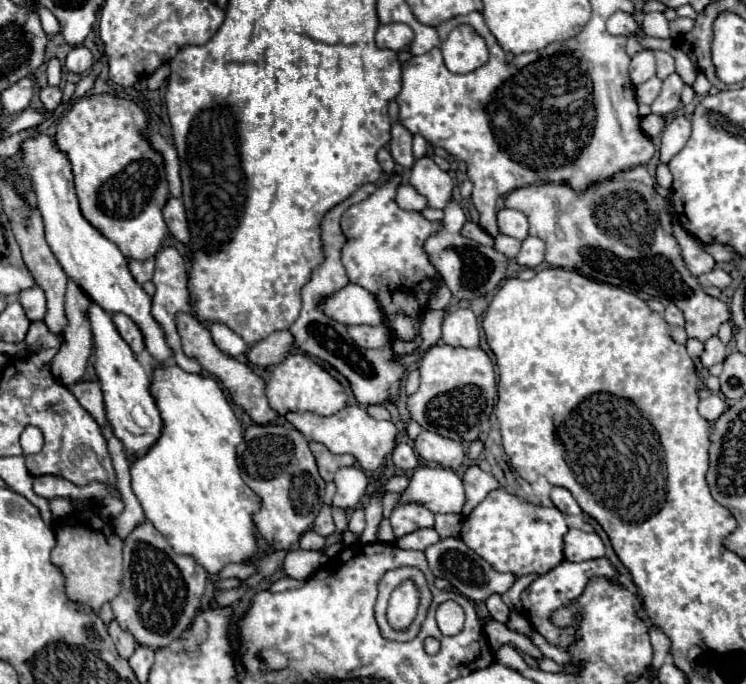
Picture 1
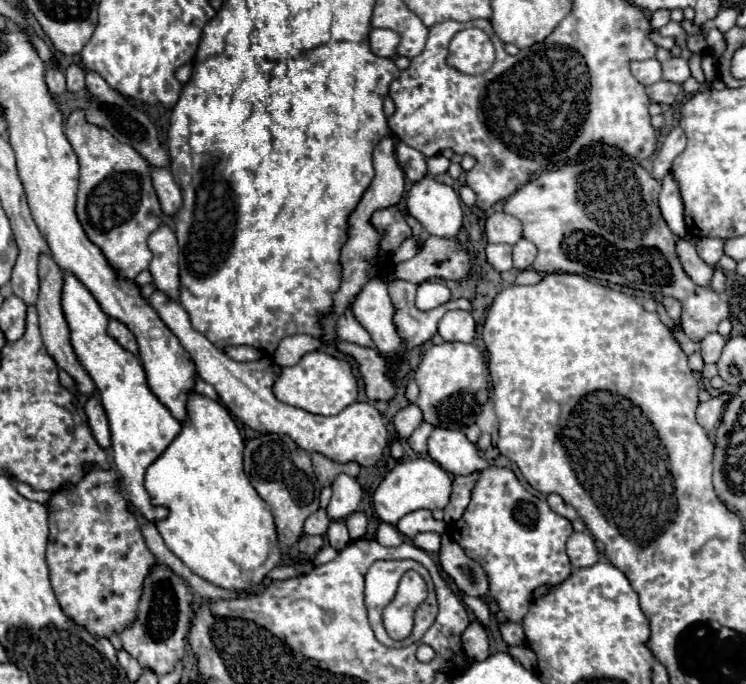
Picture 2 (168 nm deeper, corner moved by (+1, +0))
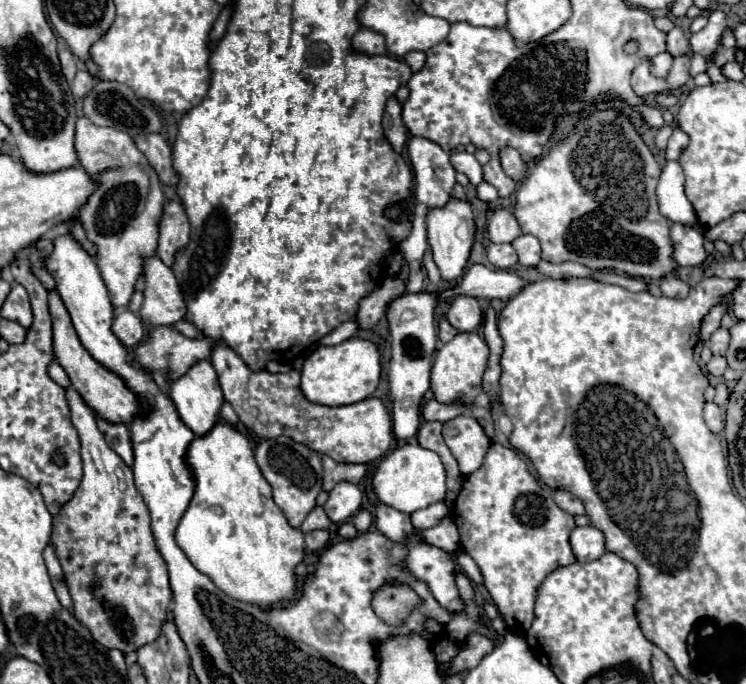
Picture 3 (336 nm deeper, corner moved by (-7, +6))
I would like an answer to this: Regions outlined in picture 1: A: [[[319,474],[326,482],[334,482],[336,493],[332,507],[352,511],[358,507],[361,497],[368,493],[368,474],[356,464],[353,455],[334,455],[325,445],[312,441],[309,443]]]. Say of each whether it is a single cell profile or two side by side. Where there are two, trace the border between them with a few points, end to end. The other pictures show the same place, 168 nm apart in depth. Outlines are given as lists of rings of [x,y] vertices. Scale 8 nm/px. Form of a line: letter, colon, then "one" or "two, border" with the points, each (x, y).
A: two, border (355, 465), (341, 467), (333, 475), (334, 481)

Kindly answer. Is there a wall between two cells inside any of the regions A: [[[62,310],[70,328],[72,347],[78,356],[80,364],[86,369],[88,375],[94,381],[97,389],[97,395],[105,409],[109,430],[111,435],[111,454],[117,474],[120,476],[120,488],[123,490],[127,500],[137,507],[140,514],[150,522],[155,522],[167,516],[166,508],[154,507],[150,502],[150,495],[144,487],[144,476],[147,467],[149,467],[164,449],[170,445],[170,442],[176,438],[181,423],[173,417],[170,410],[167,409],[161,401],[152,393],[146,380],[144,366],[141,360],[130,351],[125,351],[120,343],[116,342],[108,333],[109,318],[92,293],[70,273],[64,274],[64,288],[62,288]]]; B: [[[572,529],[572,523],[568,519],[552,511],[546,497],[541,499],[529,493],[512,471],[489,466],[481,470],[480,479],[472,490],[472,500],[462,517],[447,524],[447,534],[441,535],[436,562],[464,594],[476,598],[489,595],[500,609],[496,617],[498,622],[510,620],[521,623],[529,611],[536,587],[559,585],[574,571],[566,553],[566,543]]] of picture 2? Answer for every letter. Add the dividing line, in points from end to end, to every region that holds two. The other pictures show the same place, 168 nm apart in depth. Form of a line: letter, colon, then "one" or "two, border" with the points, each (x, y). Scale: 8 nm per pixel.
A: one
B: two, border (446, 534), (482, 567), (489, 582), (489, 594)

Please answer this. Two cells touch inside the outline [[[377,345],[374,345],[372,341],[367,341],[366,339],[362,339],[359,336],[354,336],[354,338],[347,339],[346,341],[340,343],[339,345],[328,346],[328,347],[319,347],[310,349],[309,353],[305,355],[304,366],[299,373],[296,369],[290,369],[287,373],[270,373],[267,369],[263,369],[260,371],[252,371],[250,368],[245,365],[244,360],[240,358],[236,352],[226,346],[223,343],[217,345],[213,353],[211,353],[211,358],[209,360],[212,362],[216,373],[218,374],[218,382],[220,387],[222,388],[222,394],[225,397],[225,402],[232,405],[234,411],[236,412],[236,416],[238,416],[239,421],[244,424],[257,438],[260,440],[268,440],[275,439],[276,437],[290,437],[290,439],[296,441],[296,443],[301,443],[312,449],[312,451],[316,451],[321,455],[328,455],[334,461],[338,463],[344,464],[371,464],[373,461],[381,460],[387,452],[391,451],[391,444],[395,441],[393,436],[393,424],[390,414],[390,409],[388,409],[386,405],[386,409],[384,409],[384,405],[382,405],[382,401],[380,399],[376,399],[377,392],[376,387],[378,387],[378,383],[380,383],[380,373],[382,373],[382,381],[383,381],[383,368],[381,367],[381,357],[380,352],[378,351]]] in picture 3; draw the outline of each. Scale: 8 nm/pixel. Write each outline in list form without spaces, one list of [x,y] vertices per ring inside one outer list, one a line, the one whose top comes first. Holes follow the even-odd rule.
[[[359,336],[347,339],[339,345],[319,347],[310,349],[309,353],[305,355],[304,366],[301,371],[301,391],[312,403],[320,405],[327,405],[330,407],[338,407],[342,405],[351,405],[369,399],[370,396],[376,395],[376,387],[380,383],[380,373],[382,373],[383,381],[383,368],[381,367],[381,357],[377,345],[372,341],[367,341]]]
[[[223,343],[214,348],[209,360],[218,374],[218,382],[225,402],[232,405],[239,421],[260,440],[275,439],[281,436],[290,437],[296,443],[301,443],[316,453],[328,455],[334,461],[344,464],[371,464],[373,461],[381,460],[392,449],[391,444],[395,439],[390,409],[387,405],[384,409],[382,401],[376,399],[378,397],[376,395],[351,405],[338,407],[320,405],[312,403],[302,394],[301,373],[294,368],[287,373],[276,374],[270,373],[267,369],[252,371],[233,349]]]

